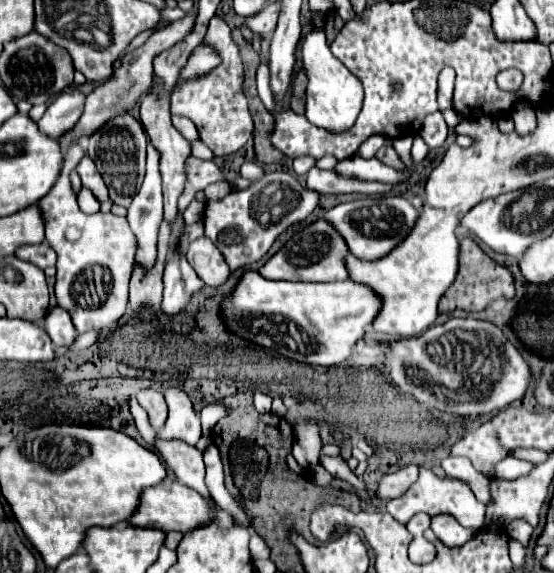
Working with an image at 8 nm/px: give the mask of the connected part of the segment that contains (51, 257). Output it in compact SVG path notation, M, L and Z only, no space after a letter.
M47 242L37 244L37 246L21 246L21 250L17 250L17 258L31 262L39 268L47 268L47 266L55 266L55 252L51 246L47 246Z

